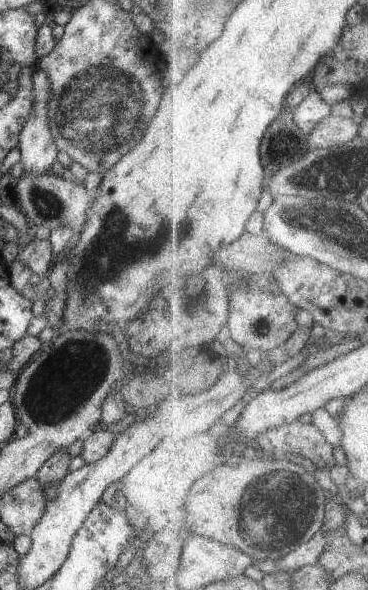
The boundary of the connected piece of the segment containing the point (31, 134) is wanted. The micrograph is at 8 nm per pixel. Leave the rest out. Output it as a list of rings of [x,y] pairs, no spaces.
[[[35,69],[32,74],[32,91],[34,103],[29,118],[21,129],[18,147],[21,152],[20,161],[23,162],[24,173],[38,175],[50,172],[51,165],[57,160],[58,148],[50,131],[49,101],[50,80],[43,69]]]

